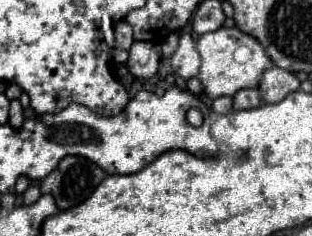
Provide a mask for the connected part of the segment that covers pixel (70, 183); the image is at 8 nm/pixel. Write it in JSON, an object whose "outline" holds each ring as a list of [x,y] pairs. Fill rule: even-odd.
{"outline":[[[67,155],[59,161],[57,169],[39,183],[39,187],[43,193],[55,197],[59,209],[69,209],[85,201],[103,179],[105,171],[93,161]]]}

